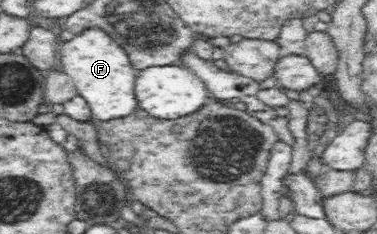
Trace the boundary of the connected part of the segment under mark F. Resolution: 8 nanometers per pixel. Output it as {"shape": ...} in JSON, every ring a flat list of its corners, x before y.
{"shape":[[92,28,75,35,67,42,59,42,58,54,60,59,57,67,70,76,78,96,88,104,88,121,94,123,117,120,133,114,139,108,135,94,138,72,132,68,124,50,106,32,102,32,100,28]]}

